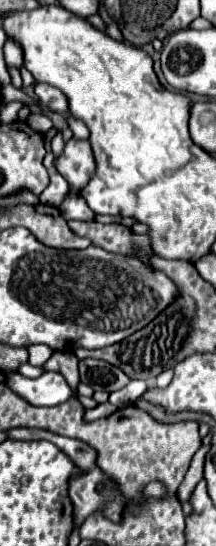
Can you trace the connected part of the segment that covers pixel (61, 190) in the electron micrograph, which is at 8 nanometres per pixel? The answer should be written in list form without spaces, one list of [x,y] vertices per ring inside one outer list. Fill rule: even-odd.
[[[56,176],[56,182],[52,180],[52,184],[46,188],[46,192],[42,192],[42,202],[58,206],[66,194],[68,194],[68,184],[62,180],[62,176]]]

